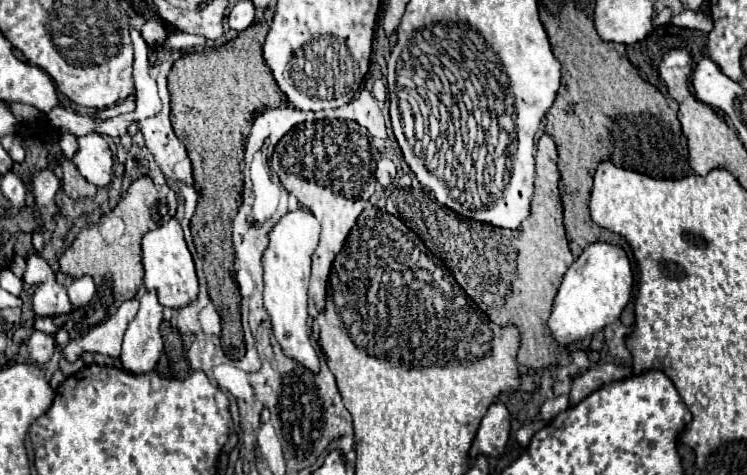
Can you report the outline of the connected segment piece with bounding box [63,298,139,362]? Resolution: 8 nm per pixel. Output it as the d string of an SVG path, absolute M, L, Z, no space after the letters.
M135 298L123 302L119 306L119 310L103 324L97 324L85 338L81 340L71 340L65 348L63 348L63 356L73 362L81 356L81 352L99 352L105 356L113 356L119 358L121 354L121 342L123 342L123 334L129 326L129 322L137 316L139 304Z

